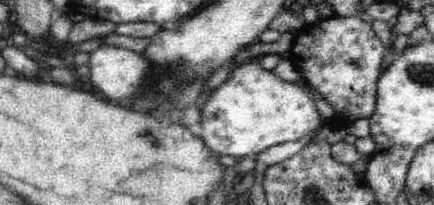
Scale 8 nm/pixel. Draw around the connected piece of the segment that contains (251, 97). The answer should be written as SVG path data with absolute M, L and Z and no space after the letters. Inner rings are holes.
M256 63L238 64L222 85L214 88L201 110L202 139L216 154L252 156L268 147L298 141L326 124L304 86L284 81Z

